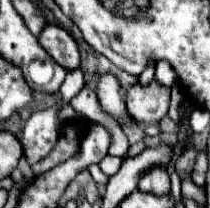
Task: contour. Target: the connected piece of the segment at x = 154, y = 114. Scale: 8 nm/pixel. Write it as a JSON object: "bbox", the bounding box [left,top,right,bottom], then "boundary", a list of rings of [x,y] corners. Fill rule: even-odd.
{"bbox":[125,79,169,125],"boundary":[[[155,79],[145,87],[135,83],[125,91],[129,115],[135,121],[141,121],[141,125],[159,123],[169,111],[169,95],[169,87],[161,85]]]}

